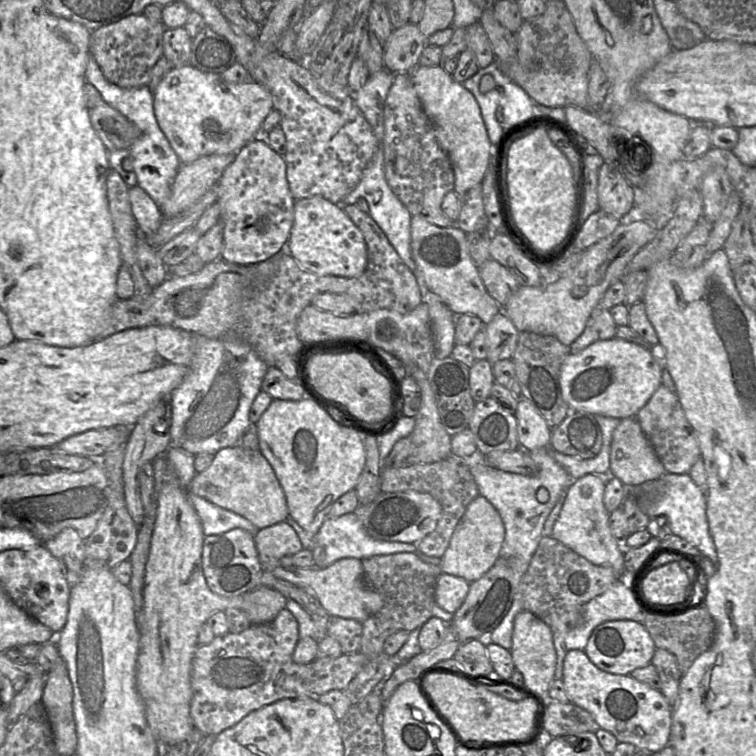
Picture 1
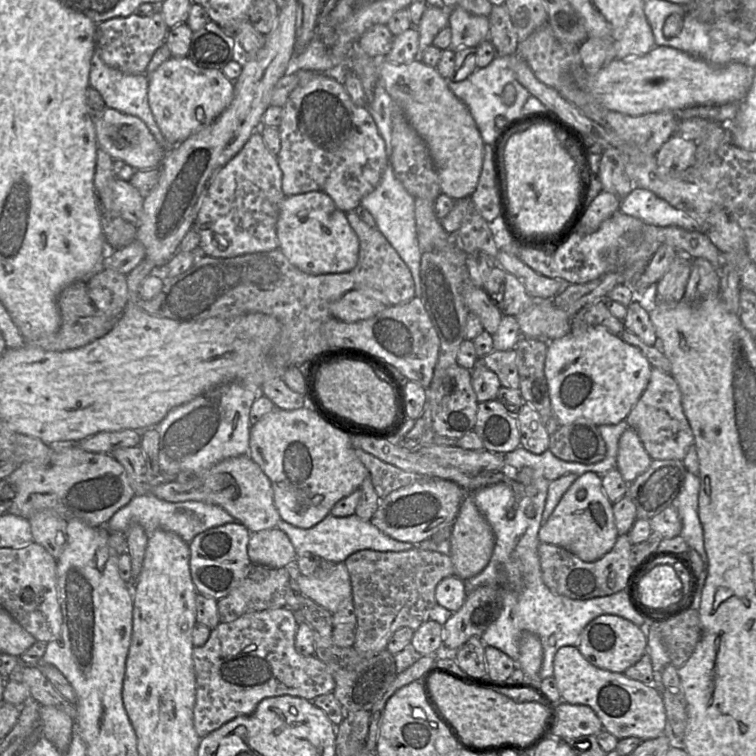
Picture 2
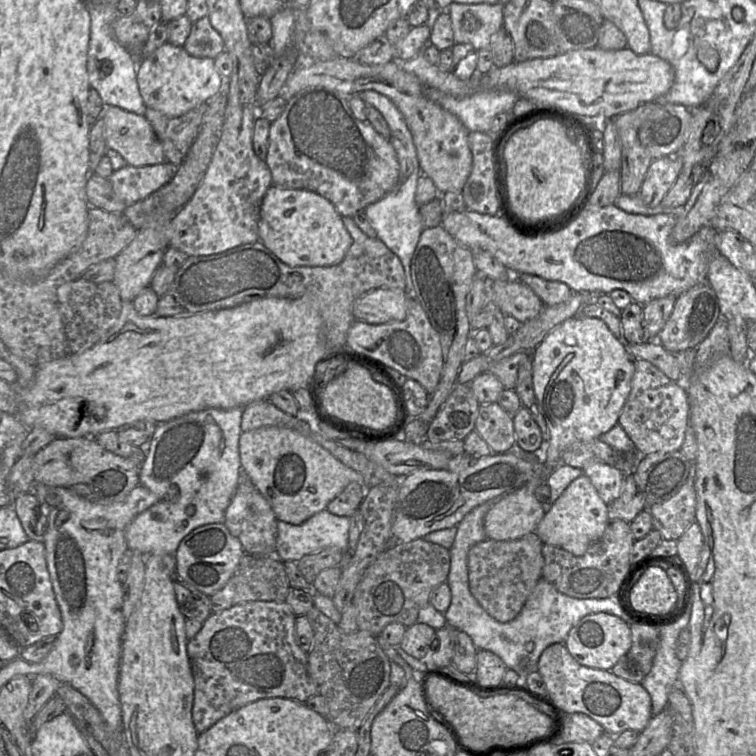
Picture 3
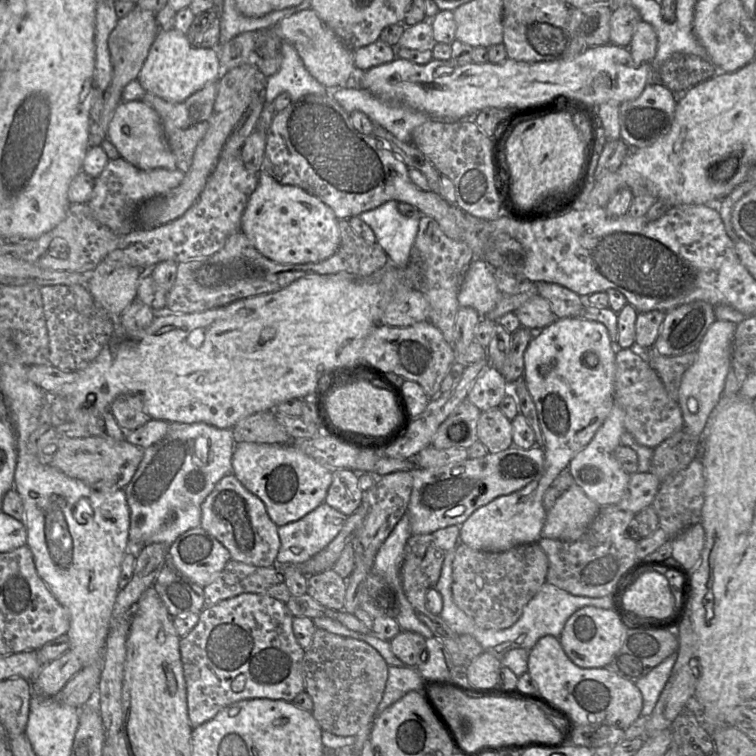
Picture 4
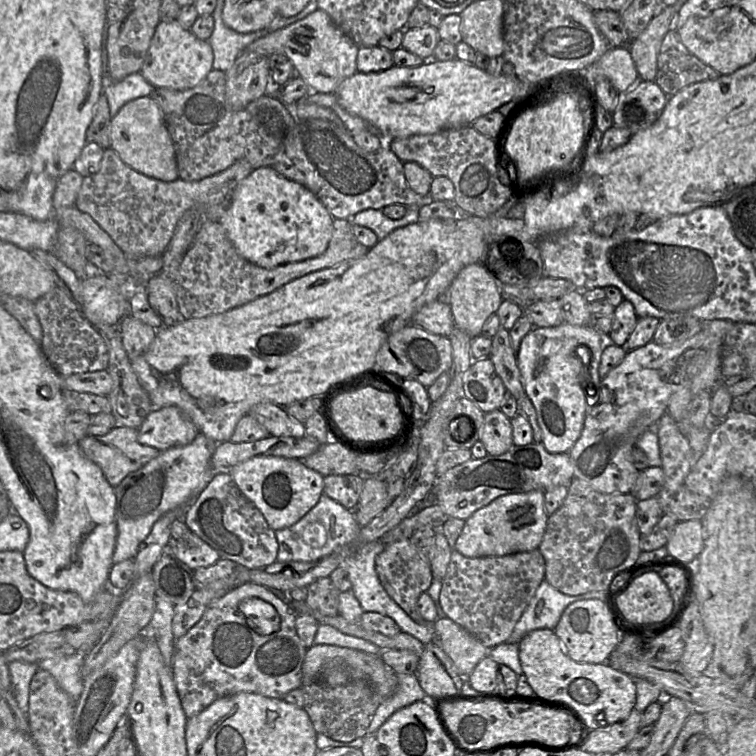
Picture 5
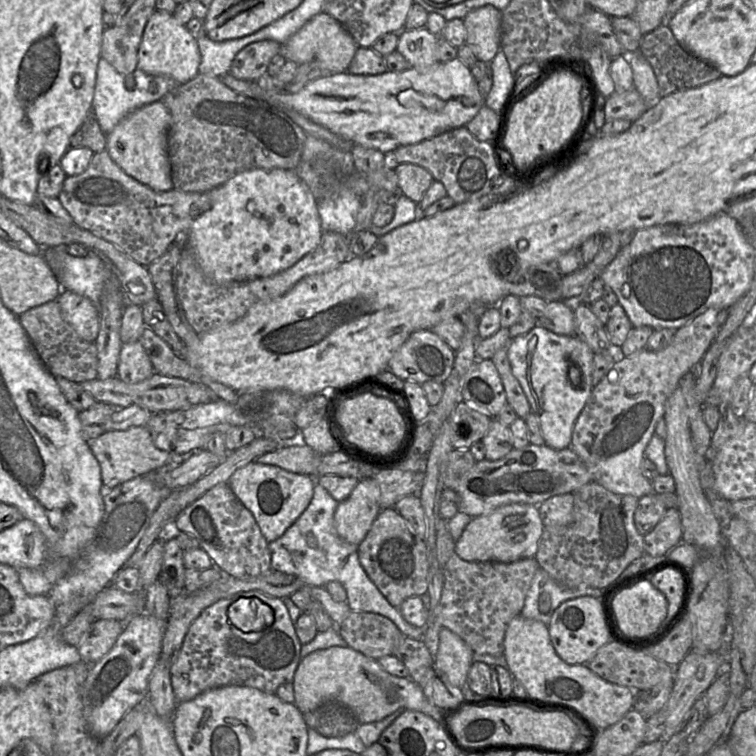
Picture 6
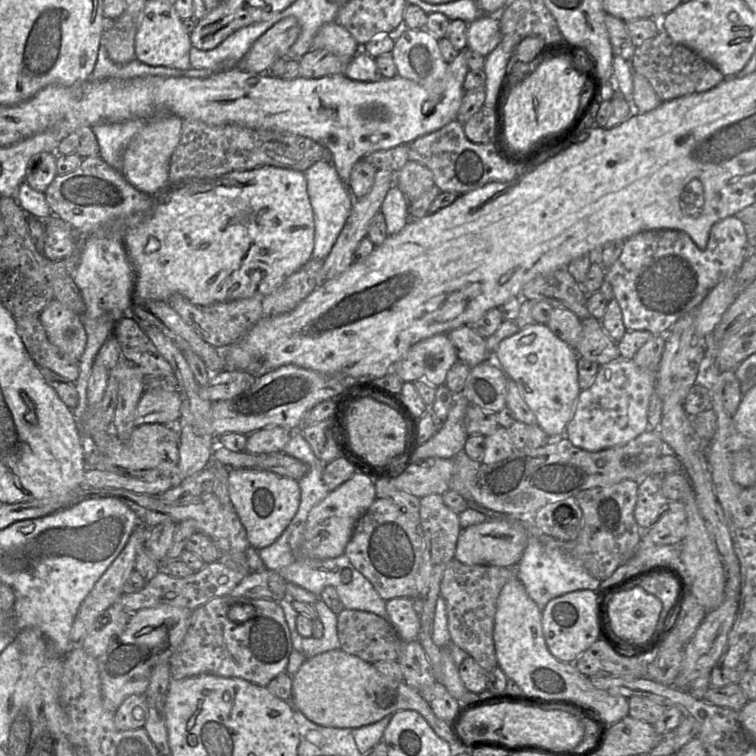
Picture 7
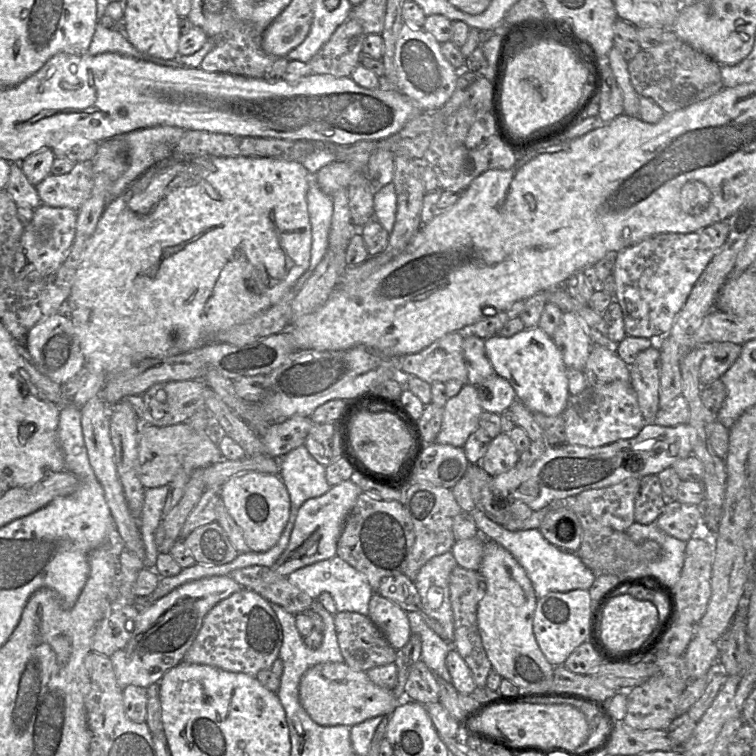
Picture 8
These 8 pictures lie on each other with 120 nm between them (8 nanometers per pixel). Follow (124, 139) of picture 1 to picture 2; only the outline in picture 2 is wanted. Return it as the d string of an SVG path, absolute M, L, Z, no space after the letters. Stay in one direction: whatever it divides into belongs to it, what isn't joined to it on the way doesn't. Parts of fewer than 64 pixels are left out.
M106 107L102 115L94 119L98 146L112 159L121 160L136 170L160 168L165 149L156 141L146 124L139 118Z

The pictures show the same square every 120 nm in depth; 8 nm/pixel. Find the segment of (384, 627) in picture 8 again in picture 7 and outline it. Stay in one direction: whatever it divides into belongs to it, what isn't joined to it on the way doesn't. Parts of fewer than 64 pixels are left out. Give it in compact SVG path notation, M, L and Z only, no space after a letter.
M393 598L386 601L386 611L390 623L403 642L417 639L421 629L420 616L413 608L413 599Z

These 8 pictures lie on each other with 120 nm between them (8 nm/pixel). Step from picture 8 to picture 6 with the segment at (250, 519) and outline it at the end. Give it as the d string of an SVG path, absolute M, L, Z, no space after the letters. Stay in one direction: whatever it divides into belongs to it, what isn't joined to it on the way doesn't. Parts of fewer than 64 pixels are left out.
M252 461L236 470L227 484L240 502L253 514L268 542L281 537L310 504L315 477L297 474L274 465Z

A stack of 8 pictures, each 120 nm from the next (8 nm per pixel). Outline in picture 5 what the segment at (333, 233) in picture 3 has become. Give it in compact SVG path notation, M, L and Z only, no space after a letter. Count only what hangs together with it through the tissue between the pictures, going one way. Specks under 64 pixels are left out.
M272 166L254 169L233 190L229 207L218 221L237 252L262 268L322 255L332 237L334 218L309 189L287 179Z

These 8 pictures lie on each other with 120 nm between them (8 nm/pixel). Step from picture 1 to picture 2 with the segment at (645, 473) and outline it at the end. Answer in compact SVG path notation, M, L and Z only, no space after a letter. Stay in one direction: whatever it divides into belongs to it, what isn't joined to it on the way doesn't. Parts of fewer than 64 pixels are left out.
M628 427L620 437L617 455L617 469L623 479L633 482L649 468L652 461L638 433Z

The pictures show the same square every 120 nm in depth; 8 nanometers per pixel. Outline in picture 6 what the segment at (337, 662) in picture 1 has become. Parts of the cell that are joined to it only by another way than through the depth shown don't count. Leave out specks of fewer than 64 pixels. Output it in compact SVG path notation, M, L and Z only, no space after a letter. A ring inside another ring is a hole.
M250 590L218 600L192 623L174 663L170 666L176 702L187 702L206 691L231 685L252 687L276 694L280 685L292 683L302 659L301 646L295 624L282 599ZM249 597L260 599L274 611L275 621L264 631L243 632L228 619L229 606L239 598Z

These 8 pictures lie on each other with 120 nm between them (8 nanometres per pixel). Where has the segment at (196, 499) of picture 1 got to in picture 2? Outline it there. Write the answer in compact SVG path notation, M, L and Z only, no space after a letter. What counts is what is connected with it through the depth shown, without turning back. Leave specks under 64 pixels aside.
M151 492L134 498L124 507L120 508L106 524L108 530L126 533L133 523L140 524L145 530L148 538L159 529L174 532L186 543L190 543L195 536L210 528L227 523L238 523L222 507L194 500L182 502L167 502L158 499Z

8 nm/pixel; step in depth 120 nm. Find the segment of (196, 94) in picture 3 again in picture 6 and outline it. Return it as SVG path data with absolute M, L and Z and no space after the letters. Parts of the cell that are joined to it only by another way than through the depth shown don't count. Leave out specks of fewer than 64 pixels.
M156 9L149 18L138 53L138 68L153 74L171 77L184 84L199 74L201 53L198 42L174 14Z

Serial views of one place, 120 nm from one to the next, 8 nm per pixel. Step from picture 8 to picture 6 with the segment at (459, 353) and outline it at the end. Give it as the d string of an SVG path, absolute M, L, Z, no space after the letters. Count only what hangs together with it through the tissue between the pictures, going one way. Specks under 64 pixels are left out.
M432 329L417 330L410 334L388 362L388 370L404 381L420 385L427 381L444 383L452 372L456 352Z

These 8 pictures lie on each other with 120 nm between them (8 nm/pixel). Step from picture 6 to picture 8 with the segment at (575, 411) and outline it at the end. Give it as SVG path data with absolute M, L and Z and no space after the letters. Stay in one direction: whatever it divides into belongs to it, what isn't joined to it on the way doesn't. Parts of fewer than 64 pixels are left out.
M538 326L525 328L511 337L494 335L484 339L485 352L494 374L506 379L517 399L531 412L560 416L569 405L566 365L554 340Z

